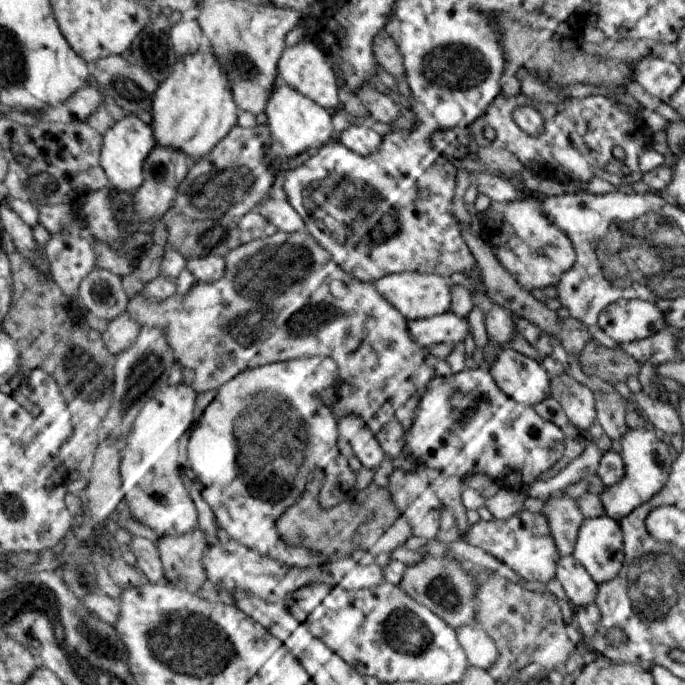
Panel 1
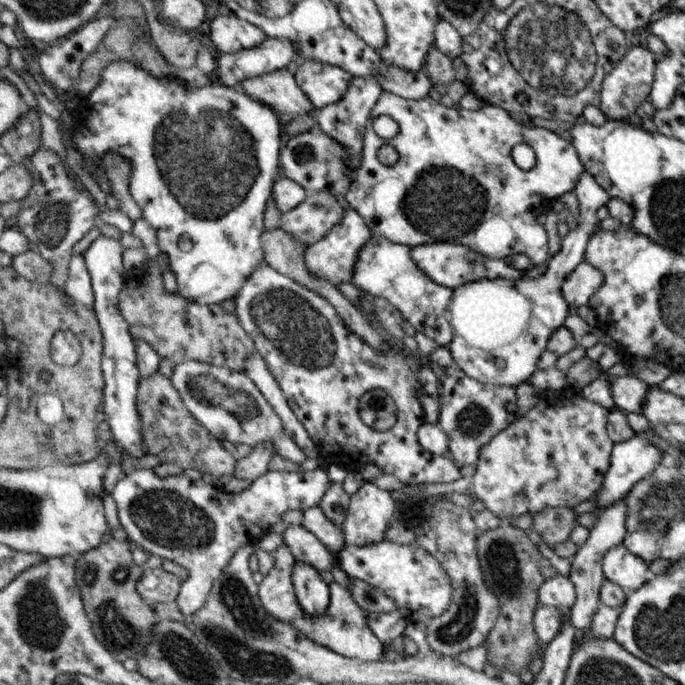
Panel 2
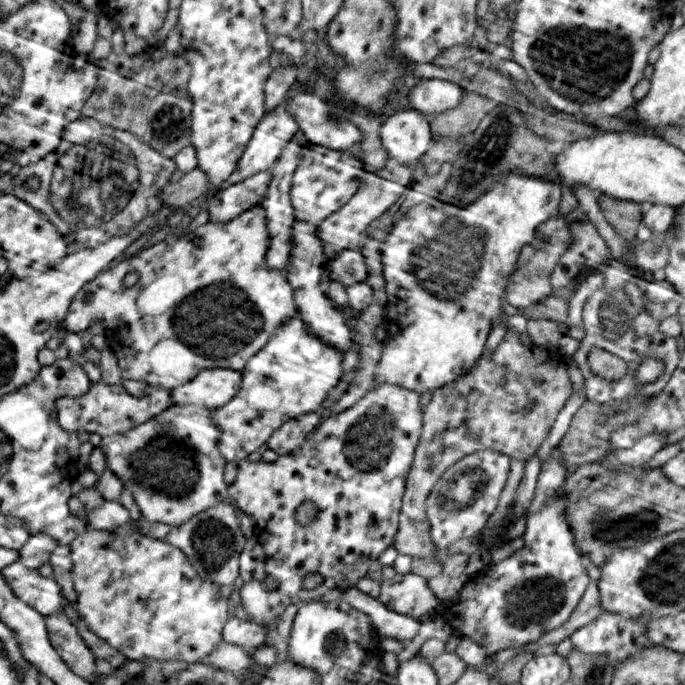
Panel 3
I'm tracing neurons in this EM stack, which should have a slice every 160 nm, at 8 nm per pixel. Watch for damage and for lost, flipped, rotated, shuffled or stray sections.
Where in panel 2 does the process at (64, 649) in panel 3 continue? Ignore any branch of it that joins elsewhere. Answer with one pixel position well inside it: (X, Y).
(608, 531)

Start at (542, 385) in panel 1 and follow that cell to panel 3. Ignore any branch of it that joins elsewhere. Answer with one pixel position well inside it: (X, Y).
(292, 375)

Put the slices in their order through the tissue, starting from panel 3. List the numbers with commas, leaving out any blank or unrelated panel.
3, 2, 1

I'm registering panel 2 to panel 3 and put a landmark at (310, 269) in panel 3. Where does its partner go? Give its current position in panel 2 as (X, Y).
(343, 160)

